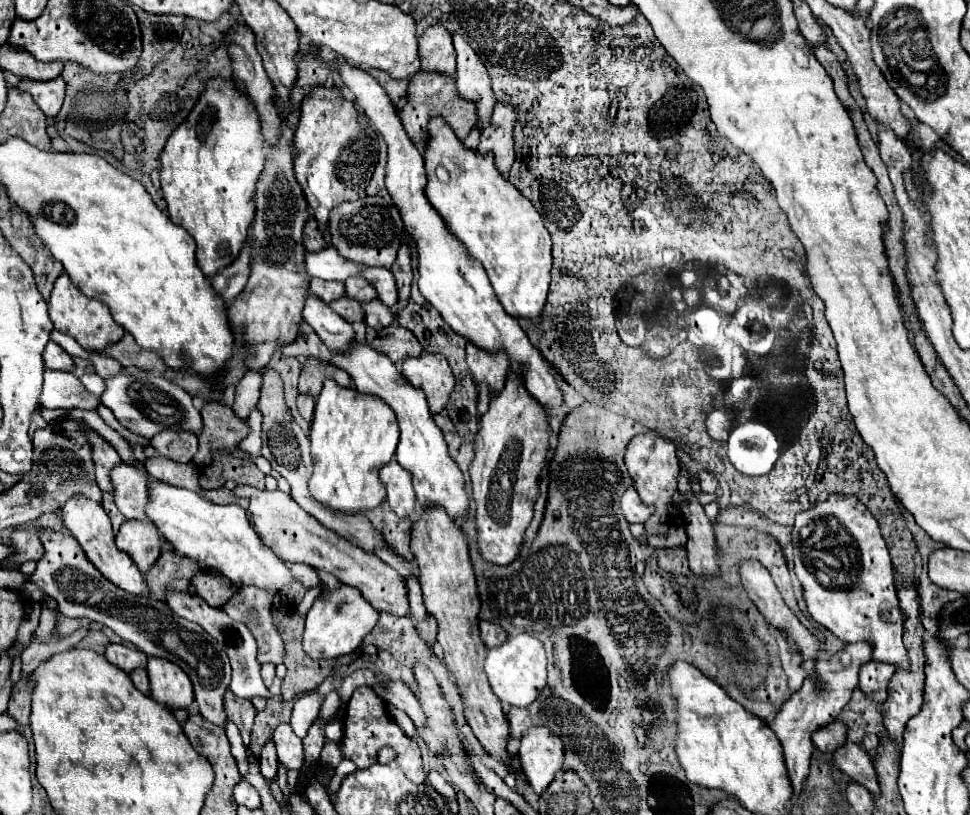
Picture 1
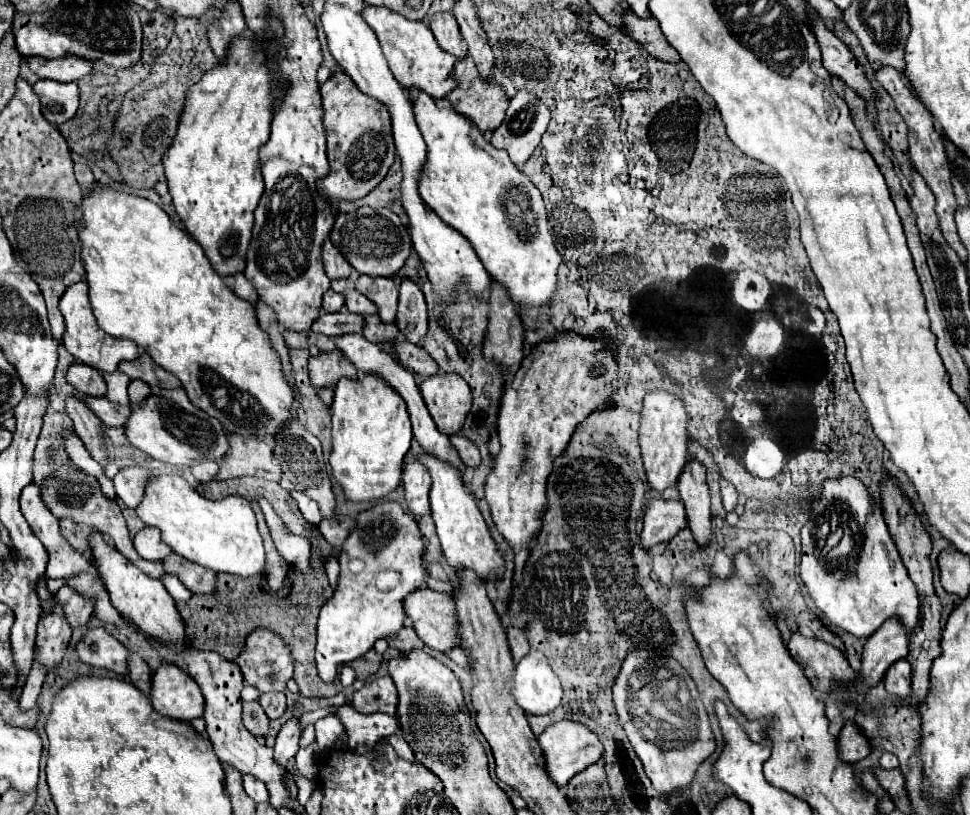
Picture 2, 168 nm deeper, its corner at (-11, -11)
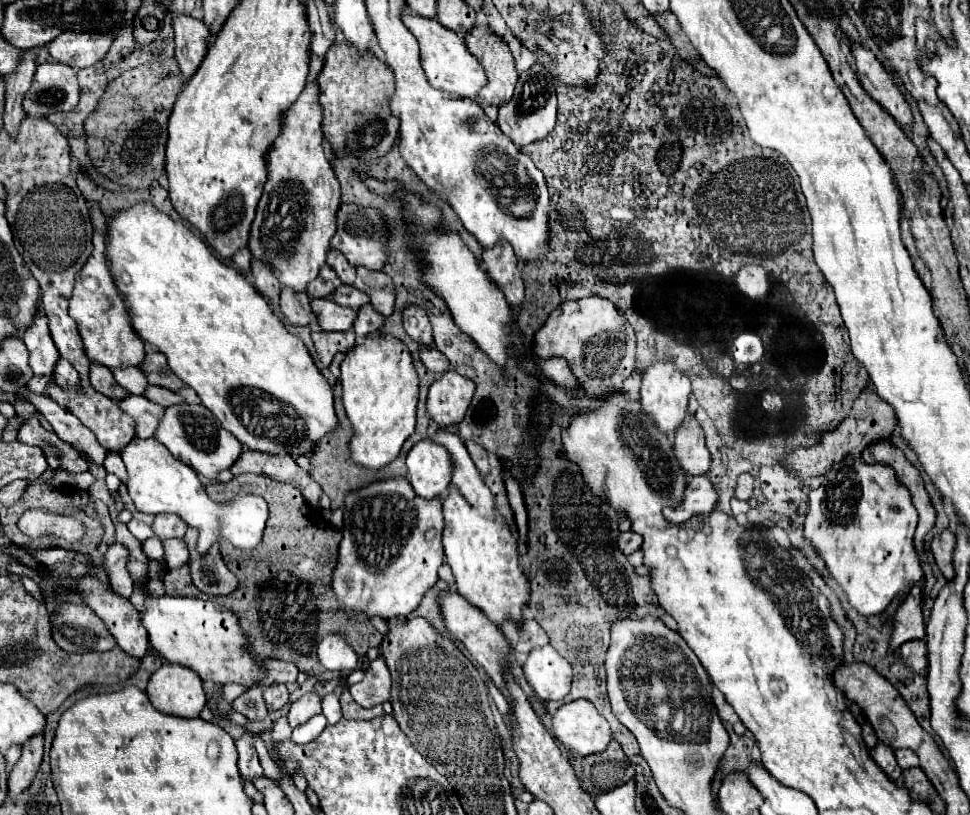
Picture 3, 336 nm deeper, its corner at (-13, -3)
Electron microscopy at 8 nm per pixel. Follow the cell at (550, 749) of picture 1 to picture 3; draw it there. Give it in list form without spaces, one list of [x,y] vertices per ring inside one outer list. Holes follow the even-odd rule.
[[[587,700],[563,704],[551,722],[553,736],[571,752],[569,760],[599,754],[611,742],[609,724]]]

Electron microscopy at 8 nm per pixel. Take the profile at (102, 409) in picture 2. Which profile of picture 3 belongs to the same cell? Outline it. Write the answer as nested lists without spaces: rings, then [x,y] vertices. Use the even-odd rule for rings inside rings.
[[[133,394],[119,400],[117,406],[121,406],[121,410],[133,418],[137,438],[153,436],[153,430],[157,428],[157,422],[161,420],[161,410],[163,410],[161,406],[153,404],[145,396],[133,396]]]

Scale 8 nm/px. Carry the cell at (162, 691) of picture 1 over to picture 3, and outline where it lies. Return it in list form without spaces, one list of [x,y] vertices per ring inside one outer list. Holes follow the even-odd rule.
[[[161,664],[149,678],[147,696],[157,710],[195,718],[207,702],[199,674],[181,664]]]

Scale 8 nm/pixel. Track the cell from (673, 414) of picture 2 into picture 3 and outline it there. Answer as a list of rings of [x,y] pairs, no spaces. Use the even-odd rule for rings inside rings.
[[[657,362],[643,374],[641,384],[641,410],[643,414],[663,432],[673,434],[687,418],[687,402],[691,396],[691,382],[685,374],[681,374],[671,362]]]

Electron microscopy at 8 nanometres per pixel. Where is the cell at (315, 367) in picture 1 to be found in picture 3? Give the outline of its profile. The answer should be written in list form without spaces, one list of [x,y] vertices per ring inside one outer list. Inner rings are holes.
[[[315,330],[313,334],[313,344],[317,350],[317,356],[321,364],[327,368],[337,352],[349,352],[355,346],[355,332],[323,332]]]

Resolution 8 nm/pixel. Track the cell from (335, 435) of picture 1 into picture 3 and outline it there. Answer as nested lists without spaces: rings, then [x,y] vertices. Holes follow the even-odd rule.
[[[391,336],[367,338],[345,356],[341,364],[341,386],[343,406],[353,426],[353,438],[349,442],[351,460],[369,470],[385,468],[399,456],[403,442],[415,430],[419,380],[407,348]]]

